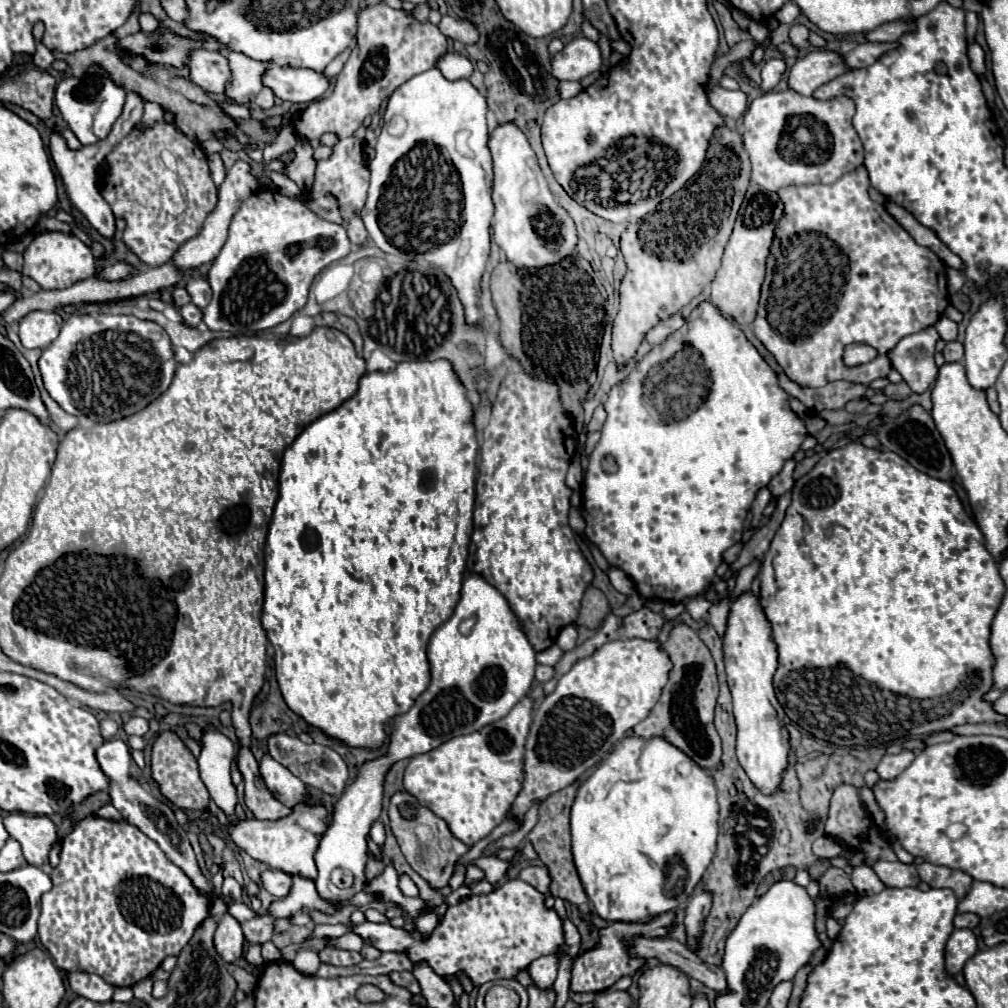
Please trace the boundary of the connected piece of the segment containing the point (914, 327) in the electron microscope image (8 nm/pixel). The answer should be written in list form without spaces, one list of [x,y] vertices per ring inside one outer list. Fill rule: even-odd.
[[[859,165],[855,171],[845,173],[839,181],[831,183],[831,185],[801,185],[801,187],[791,187],[791,189],[779,189],[777,197],[783,201],[783,215],[777,221],[775,227],[775,235],[773,235],[773,243],[769,249],[769,257],[767,257],[767,273],[765,273],[765,281],[761,287],[761,301],[759,301],[759,311],[757,311],[757,319],[753,323],[753,333],[755,337],[771,351],[771,355],[777,359],[777,363],[783,367],[785,375],[791,377],[791,381],[799,383],[799,385],[807,385],[807,387],[823,387],[831,381],[837,379],[845,379],[851,383],[861,383],[861,385],[869,385],[873,379],[879,377],[887,377],[891,371],[891,363],[887,359],[887,351],[893,349],[897,345],[899,339],[903,339],[909,333],[917,333],[925,327],[931,327],[937,323],[939,319],[939,301],[941,301],[941,313],[947,307],[947,277],[945,277],[945,263],[927,247],[921,247],[915,243],[915,239],[887,213],[887,209],[875,201],[871,201],[869,197],[869,175],[865,165]],[[851,343],[863,343],[863,345],[871,345],[879,351],[879,357],[865,363],[865,365],[857,365],[857,367],[847,367],[843,363],[843,349]]]

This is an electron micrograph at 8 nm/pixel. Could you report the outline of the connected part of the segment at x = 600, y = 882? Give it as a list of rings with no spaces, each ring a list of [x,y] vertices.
[[[629,735],[615,743],[613,751],[597,765],[597,769],[581,783],[577,789],[575,801],[571,806],[571,851],[575,859],[575,867],[579,871],[579,877],[583,881],[585,893],[589,901],[593,903],[593,909],[599,913],[605,921],[649,921],[659,913],[677,909],[679,905],[687,903],[687,897],[695,889],[695,885],[701,881],[705,871],[711,865],[711,859],[715,855],[715,843],[717,843],[717,817],[719,817],[719,805],[717,805],[717,787],[707,769],[697,765],[687,753],[683,753],[679,747],[671,745],[665,737],[637,737]]]

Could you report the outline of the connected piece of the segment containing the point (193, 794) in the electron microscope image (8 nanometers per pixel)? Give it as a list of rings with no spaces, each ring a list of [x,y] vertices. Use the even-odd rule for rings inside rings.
[[[163,731],[157,737],[157,741],[153,743],[151,769],[153,769],[153,779],[159,783],[161,793],[177,807],[181,807],[181,809],[205,809],[209,805],[209,791],[199,777],[197,759],[191,755],[191,751],[185,747],[185,743],[175,733]]]

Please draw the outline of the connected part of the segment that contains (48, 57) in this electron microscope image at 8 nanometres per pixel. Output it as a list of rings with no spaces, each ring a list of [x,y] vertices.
[[[37,45],[35,53],[33,53],[33,63],[39,67],[39,69],[49,69],[51,63],[53,63],[53,53],[51,49],[47,49],[45,45]]]

